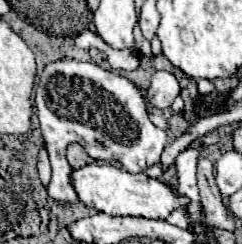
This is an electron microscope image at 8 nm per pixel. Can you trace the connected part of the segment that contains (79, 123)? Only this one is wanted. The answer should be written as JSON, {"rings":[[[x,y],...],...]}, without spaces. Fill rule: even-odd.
{"rings":[[[43,70],[35,88],[37,116],[53,170],[47,186],[51,198],[57,202],[79,201],[65,158],[65,148],[71,142],[79,142],[95,160],[119,160],[131,174],[145,172],[159,162],[167,146],[167,134],[149,120],[147,100],[129,78],[109,70],[105,70],[105,76],[55,76],[55,72],[61,74],[63,70]]]}

